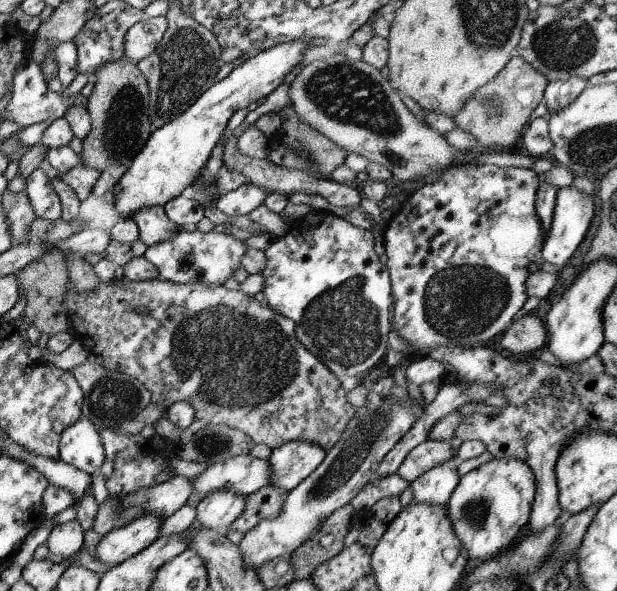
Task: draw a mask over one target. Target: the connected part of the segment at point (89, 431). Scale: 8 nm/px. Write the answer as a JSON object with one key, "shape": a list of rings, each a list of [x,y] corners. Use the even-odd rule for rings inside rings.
{"shape":[[[80,417],[71,426],[65,427],[60,434],[58,442],[59,459],[64,463],[70,464],[76,469],[85,471],[91,476],[96,474],[100,465],[104,461],[104,450],[100,443],[98,428],[86,418]]]}

